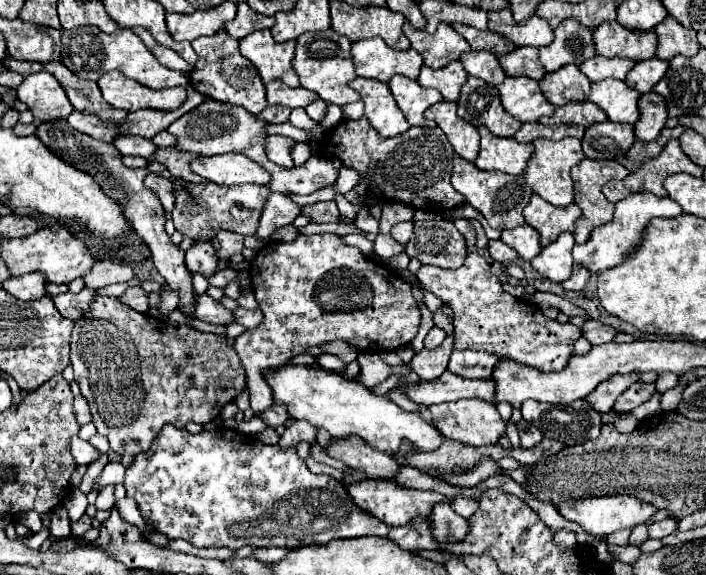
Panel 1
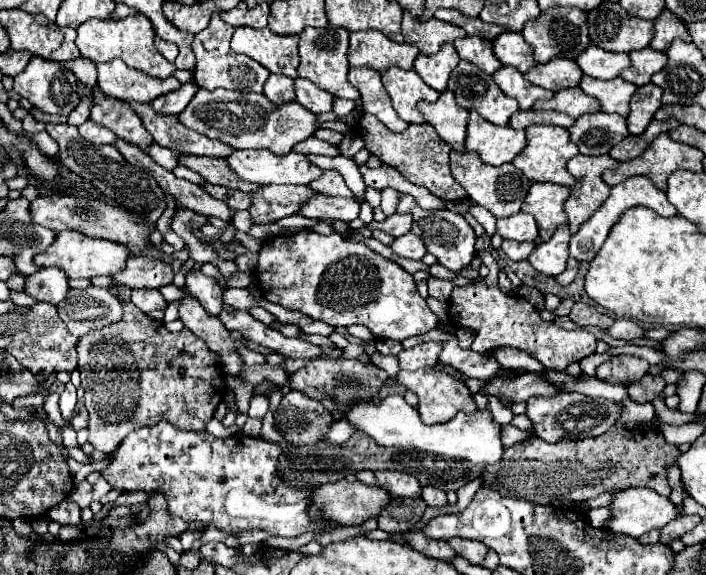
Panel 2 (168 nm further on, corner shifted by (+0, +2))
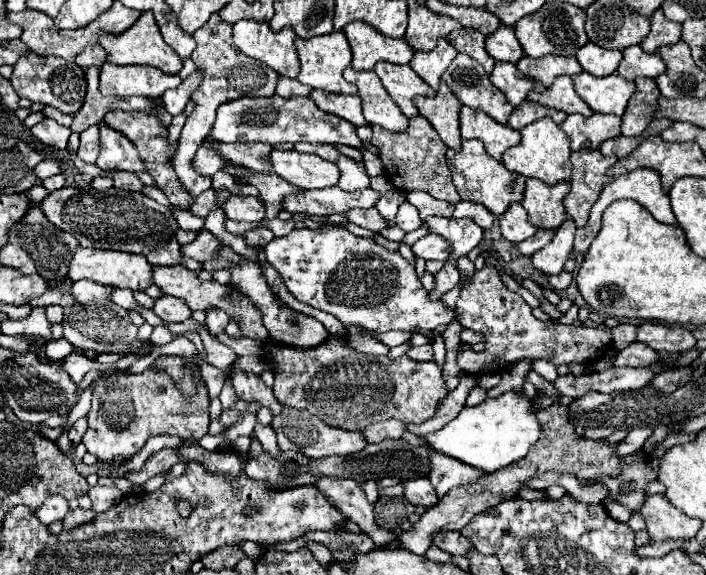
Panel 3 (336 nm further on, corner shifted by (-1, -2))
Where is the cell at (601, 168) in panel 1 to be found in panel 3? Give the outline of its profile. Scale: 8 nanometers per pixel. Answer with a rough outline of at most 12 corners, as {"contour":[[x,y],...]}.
{"contour":[[585,144],[571,152],[571,190],[563,206],[577,226],[611,182],[603,156]]}

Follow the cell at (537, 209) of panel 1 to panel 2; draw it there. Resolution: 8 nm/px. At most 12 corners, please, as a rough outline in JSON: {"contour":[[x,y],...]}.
{"contour":[[532,184],[522,210],[538,222],[540,242],[568,224],[568,186]]}

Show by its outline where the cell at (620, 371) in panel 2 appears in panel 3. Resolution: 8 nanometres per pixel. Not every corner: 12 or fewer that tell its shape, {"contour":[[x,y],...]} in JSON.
{"contour":[[633,342],[617,354],[615,366],[655,364],[659,354]]}

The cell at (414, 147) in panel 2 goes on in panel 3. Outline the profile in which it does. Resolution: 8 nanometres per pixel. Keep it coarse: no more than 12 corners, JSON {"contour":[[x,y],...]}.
{"contour":[[423,116],[405,132],[373,126],[399,190],[461,200],[445,160],[447,146]]}

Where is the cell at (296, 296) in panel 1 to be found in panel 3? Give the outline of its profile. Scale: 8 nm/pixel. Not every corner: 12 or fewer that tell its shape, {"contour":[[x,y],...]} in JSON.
{"contour":[[345,228],[265,246],[299,302],[375,332],[455,320],[409,260]]}

